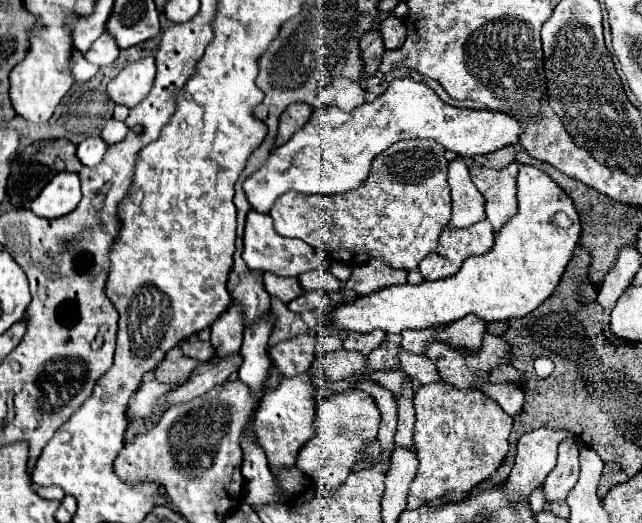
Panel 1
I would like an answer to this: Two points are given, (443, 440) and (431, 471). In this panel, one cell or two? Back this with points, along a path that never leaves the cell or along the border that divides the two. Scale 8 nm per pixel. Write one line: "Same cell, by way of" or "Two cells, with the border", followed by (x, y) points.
Same cell, by way of (430, 452)

